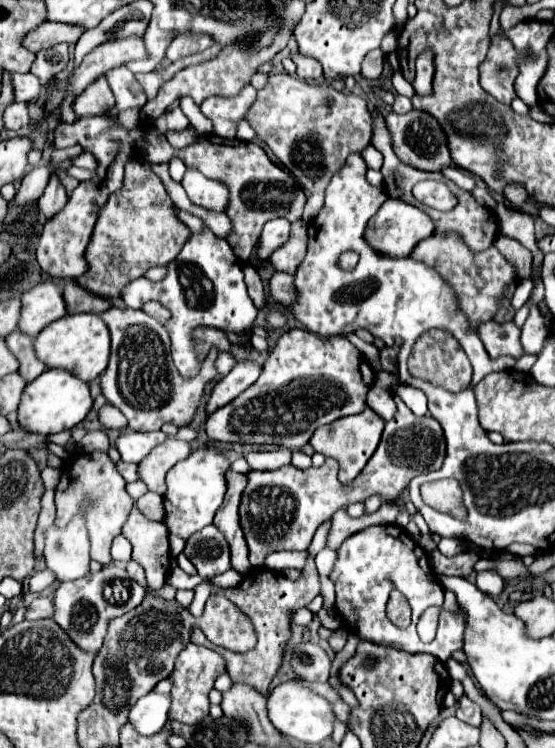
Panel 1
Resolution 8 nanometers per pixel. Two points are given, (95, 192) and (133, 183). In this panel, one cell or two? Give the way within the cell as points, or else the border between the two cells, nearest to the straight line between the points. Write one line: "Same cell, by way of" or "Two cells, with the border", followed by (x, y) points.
Two cells, with the border (85, 271), (87, 270), (87, 262), (84, 254), (92, 237), (99, 211), (106, 205), (108, 198), (124, 185), (125, 167), (129, 159), (142, 156)

